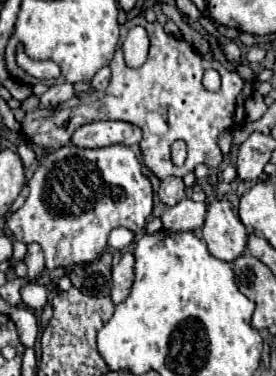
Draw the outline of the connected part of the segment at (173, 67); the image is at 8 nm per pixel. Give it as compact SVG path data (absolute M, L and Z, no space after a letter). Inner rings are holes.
M134 17L134 19L130 19L130 21L126 23L126 25L122 25L122 27L120 27L120 39L122 39L122 41L120 41L120 43L118 43L118 47L116 47L116 55L114 55L114 59L110 61L110 69L112 69L112 79L110 79L110 85L106 87L106 91L102 91L102 93L98 93L98 91L92 91L92 93L86 93L86 95L80 95L80 97L74 97L72 101L64 103L64 109L52 109L52 111L50 111L50 109L36 109L36 111L32 111L32 113L26 113L24 121L20 123L20 133L22 133L22 135L24 135L24 137L26 137L28 141L30 141L30 143L34 143L34 145L40 145L40 147L44 147L46 151L54 151L54 149L60 149L60 147L66 147L66 145L70 145L70 143L72 143L72 133L74 133L74 131L76 131L78 127L86 125L86 123L92 123L92 121L102 121L102 119L122 119L122 121L128 121L128 123L132 123L132 125L136 125L136 127L140 127L140 129L142 129L142 133L144 133L144 137L142 137L142 141L140 141L140 149L142 149L142 159L144 159L146 167L148 167L148 169L150 169L150 171L152 171L152 173L154 173L156 177L160 177L160 179L164 179L164 177L168 177L168 175L178 175L178 177L184 177L184 175L186 175L188 171L194 171L194 167L196 167L196 165L200 165L200 163L208 163L208 165L210 165L210 169L216 169L216 167L218 167L218 165L222 163L222 153L220 153L220 149L216 147L216 137L218 137L218 133L220 133L220 131L224 131L224 129L236 129L236 127L240 127L240 125L242 125L242 123L246 121L246 117L244 117L244 101L246 101L246 99L248 99L248 97L250 97L250 95L254 93L254 83L250 83L250 81L244 81L244 79L242 79L242 77L240 77L238 73L234 73L234 71L226 71L226 69L224 69L224 67L222 67L222 65L220 65L218 61L206 61L206 59L204 59L204 57L202 57L200 53L196 53L196 51L194 51L194 49L192 49L192 47L190 47L190 45L188 45L188 43L186 43L184 39L176 39L176 37L172 37L172 35L164 33L164 29L162 29L162 25L160 25L160 23L148 23L148 21L144 19L144 17ZM134 25L142 25L142 27L144 27L144 29L148 31L148 37L150 37L150 53L148 53L148 61L146 61L146 63L144 63L144 65L142 65L140 69L130 69L130 67L126 67L126 63L124 63L124 57L122 57L122 41L124 41L124 37L128 35L128 31L130 31L130 29L132 29ZM208 67L210 67L210 69L216 69L216 71L220 73L220 77L222 77L222 87L220 87L220 91L218 91L218 93L210 93L210 91L208 91L208 89L204 89L204 85L202 85L202 75L204 75L204 71L206 71ZM178 139L182 139L182 141L184 141L184 143L188 145L188 157L186 157L186 165L182 165L182 167L176 167L176 165L172 163L172 159L170 159L170 149L172 149L172 143L174 143L174 141L178 141Z

